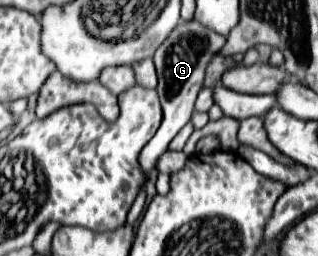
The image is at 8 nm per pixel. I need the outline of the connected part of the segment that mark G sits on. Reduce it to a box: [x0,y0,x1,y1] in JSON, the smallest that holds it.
[139,21,225,185]

